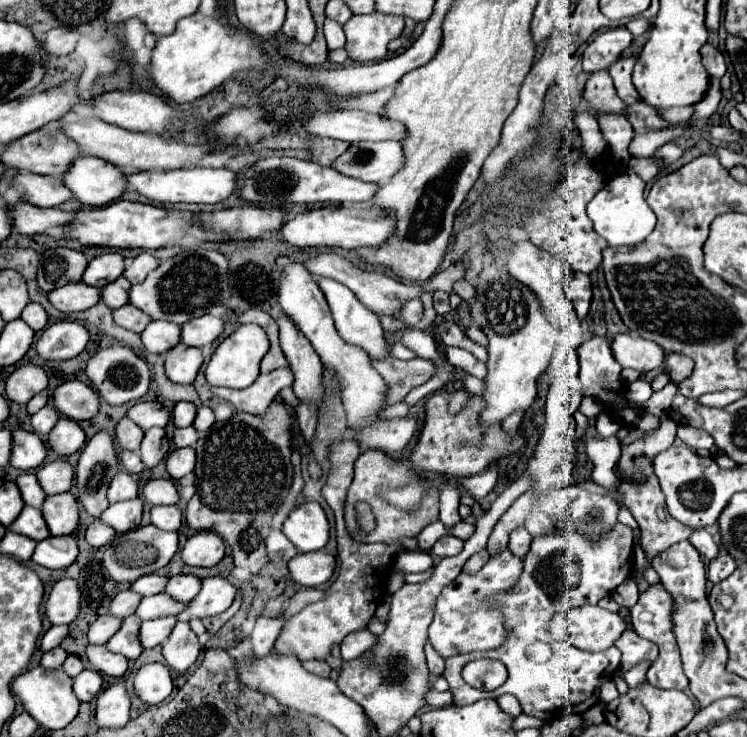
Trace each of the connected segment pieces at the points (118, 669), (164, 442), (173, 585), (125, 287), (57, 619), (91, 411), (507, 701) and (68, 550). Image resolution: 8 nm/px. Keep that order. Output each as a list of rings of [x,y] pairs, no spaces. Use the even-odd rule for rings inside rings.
[[[88,645],[86,655],[88,655],[88,661],[90,661],[92,669],[96,669],[104,675],[110,675],[110,677],[122,677],[128,669],[126,657],[122,657],[118,653],[112,653],[102,645]]]
[[[154,427],[154,429],[148,429],[144,435],[144,441],[140,445],[140,457],[142,457],[144,465],[148,469],[152,469],[166,457],[168,449],[170,449],[170,441],[166,439],[164,429]]]
[[[176,575],[166,583],[164,593],[178,603],[190,603],[200,591],[200,579],[194,575]]]
[[[120,277],[120,279],[108,283],[108,285],[104,285],[100,289],[100,299],[110,309],[118,309],[118,307],[122,307],[122,305],[128,303],[128,291],[130,291],[130,287],[132,285],[124,277]]]
[[[60,579],[44,605],[46,617],[52,625],[68,625],[76,619],[80,611],[80,589],[74,579]]]
[[[78,379],[64,381],[62,385],[58,385],[52,397],[54,397],[54,407],[68,419],[82,421],[82,419],[92,419],[98,413],[98,403],[100,403],[98,395]]]
[[[502,695],[502,697],[498,697],[498,705],[502,707],[502,711],[510,713],[512,717],[518,717],[522,713],[520,701],[514,695]]]
[[[70,535],[46,537],[34,549],[32,561],[48,569],[66,569],[68,565],[74,563],[76,555],[78,555],[78,547]]]

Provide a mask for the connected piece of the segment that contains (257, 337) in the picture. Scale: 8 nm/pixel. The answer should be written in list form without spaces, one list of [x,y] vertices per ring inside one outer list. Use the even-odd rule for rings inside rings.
[[[240,325],[230,337],[226,337],[214,351],[210,363],[206,365],[206,381],[210,385],[220,385],[220,387],[234,387],[242,389],[252,385],[252,381],[260,373],[260,361],[262,361],[262,351],[270,349],[270,341],[264,333],[262,327],[258,325]]]

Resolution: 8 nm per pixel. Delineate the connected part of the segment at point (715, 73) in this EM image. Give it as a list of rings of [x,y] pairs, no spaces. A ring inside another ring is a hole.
[[[706,43],[702,47],[702,63],[706,67],[706,71],[712,75],[712,77],[722,77],[726,73],[726,61],[724,61],[724,55],[710,43]]]

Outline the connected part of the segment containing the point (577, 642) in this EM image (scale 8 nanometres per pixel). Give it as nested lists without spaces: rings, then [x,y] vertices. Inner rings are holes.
[[[582,605],[568,613],[566,641],[584,651],[604,651],[624,633],[626,621],[598,605]]]

